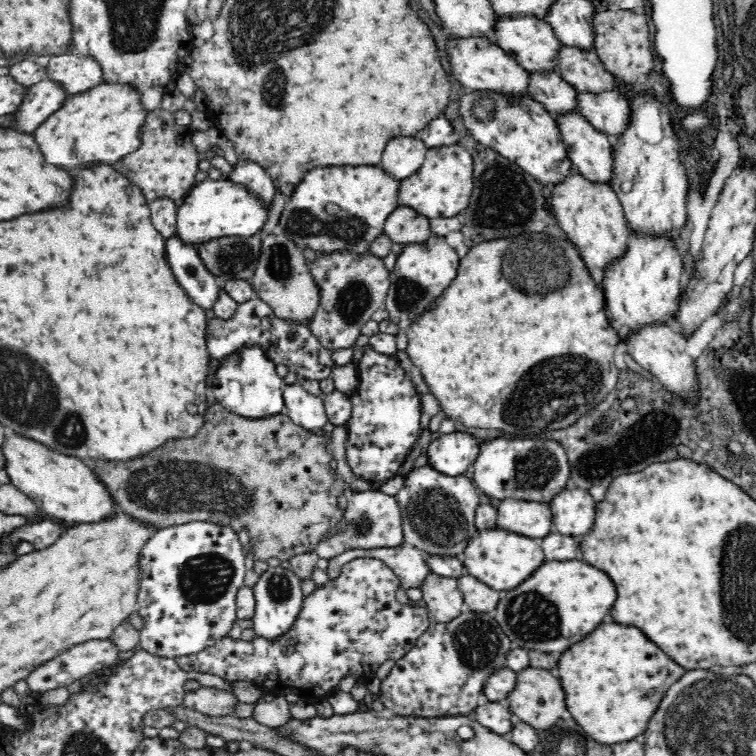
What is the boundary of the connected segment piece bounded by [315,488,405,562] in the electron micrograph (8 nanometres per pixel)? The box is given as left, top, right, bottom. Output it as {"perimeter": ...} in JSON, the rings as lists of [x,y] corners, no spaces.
{"perimeter":[[[346,488],[343,495],[348,498],[348,508],[341,512],[340,522],[344,522],[344,526],[316,547],[315,552],[320,558],[332,562],[348,551],[368,552],[375,548],[392,548],[403,544],[403,511],[395,496],[380,489],[355,491],[350,488]]]}

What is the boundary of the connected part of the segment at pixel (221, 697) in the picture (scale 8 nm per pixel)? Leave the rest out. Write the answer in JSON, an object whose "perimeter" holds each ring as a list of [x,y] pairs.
{"perimeter":[[[202,685],[194,691],[187,691],[183,704],[208,716],[228,716],[235,715],[240,701],[232,689],[222,690],[218,686]]]}

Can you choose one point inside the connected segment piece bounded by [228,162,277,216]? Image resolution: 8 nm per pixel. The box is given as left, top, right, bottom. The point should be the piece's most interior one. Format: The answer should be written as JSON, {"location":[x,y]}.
{"location":[255,180]}

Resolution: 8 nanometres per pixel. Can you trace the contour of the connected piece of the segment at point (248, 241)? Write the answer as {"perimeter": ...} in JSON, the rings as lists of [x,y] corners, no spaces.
{"perimeter":[[[260,231],[252,236],[216,239],[196,249],[208,270],[220,282],[236,279],[248,281],[253,277],[261,256],[263,238]]]}

